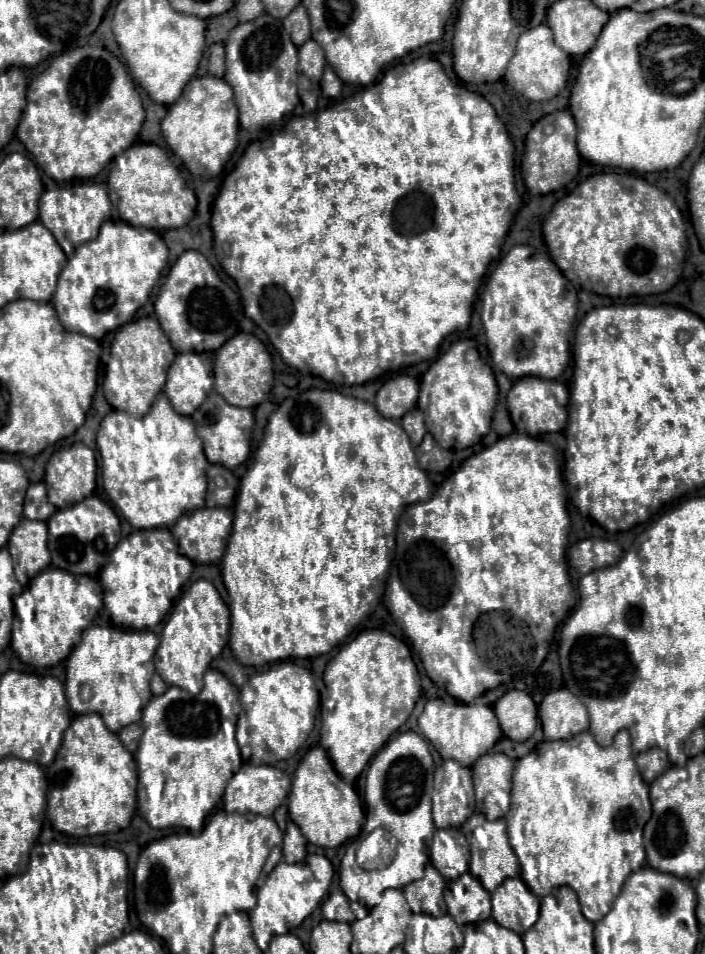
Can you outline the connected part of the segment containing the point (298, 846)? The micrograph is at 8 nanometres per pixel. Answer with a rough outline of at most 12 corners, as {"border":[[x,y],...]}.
{"border":[[292,821],[284,833],[286,863],[306,857],[306,839]]}

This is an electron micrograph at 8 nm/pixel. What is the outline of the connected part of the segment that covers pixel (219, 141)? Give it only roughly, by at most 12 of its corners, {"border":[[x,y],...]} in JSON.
{"border":[[188,81],[162,133],[192,175],[220,175],[238,145],[232,87]]}

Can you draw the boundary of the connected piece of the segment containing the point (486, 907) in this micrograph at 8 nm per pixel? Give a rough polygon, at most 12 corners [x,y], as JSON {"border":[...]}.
{"border":[[470,873],[448,881],[444,899],[460,927],[492,915],[490,893]]}

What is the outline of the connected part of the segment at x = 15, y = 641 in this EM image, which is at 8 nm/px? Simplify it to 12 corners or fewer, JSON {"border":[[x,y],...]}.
{"border":[[48,567],[14,599],[12,649],[68,657],[102,603],[89,575]]}

